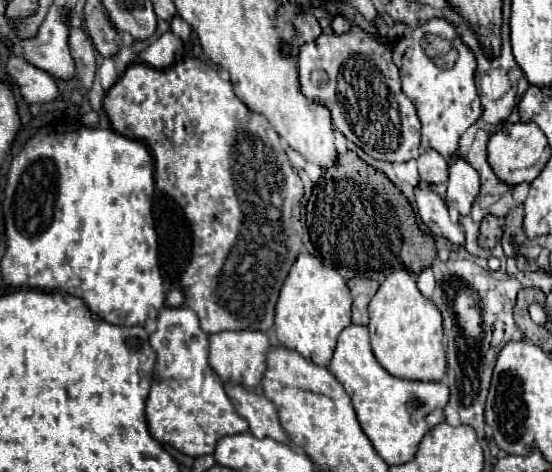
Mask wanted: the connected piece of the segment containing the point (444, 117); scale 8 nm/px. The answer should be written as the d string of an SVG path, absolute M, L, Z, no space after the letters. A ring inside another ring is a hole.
M434 18L434 20L428 20L426 24L410 30L408 34L404 34L392 46L392 60L400 70L402 92L416 106L418 118L422 122L422 146L434 148L448 160L458 150L458 142L460 142L462 134L472 124L476 124L476 120L484 112L482 102L478 98L478 90L476 90L476 68L478 68L476 54L472 52L472 48L468 48L464 44L462 36L450 22L446 22L444 18ZM426 34L442 34L456 46L458 60L452 68L440 70L426 58L426 54L420 48L420 40Z

